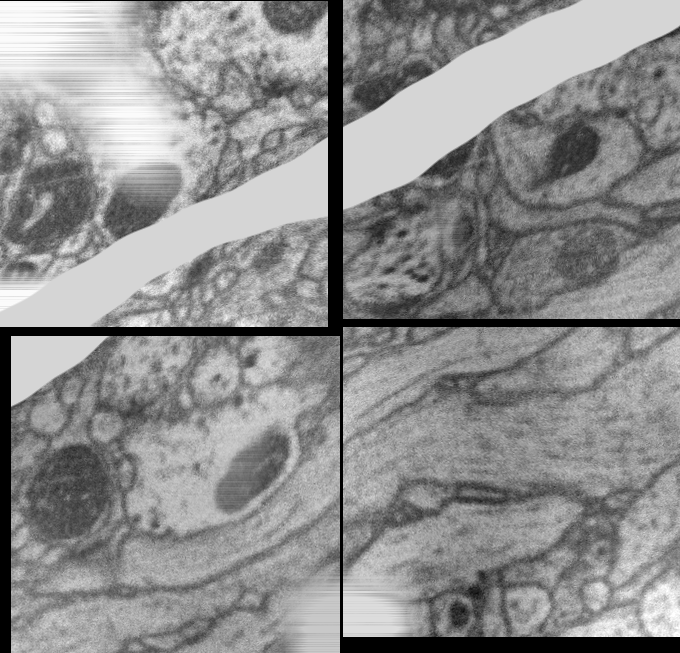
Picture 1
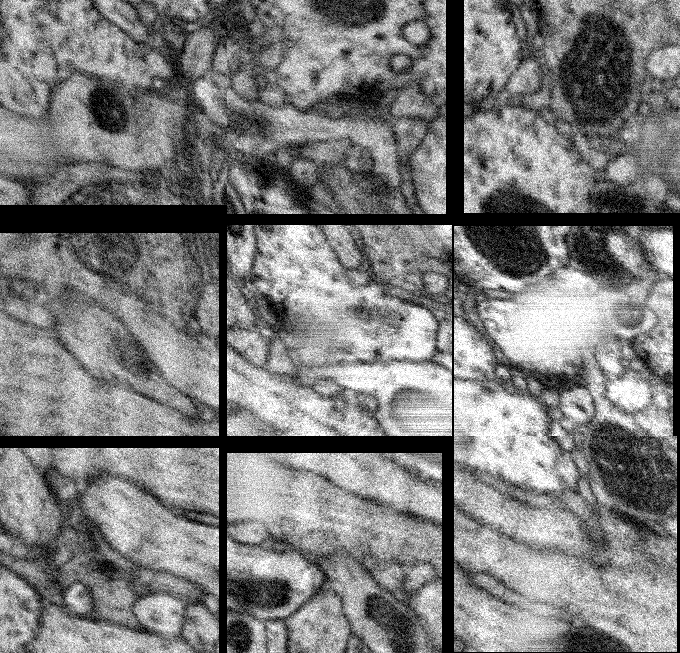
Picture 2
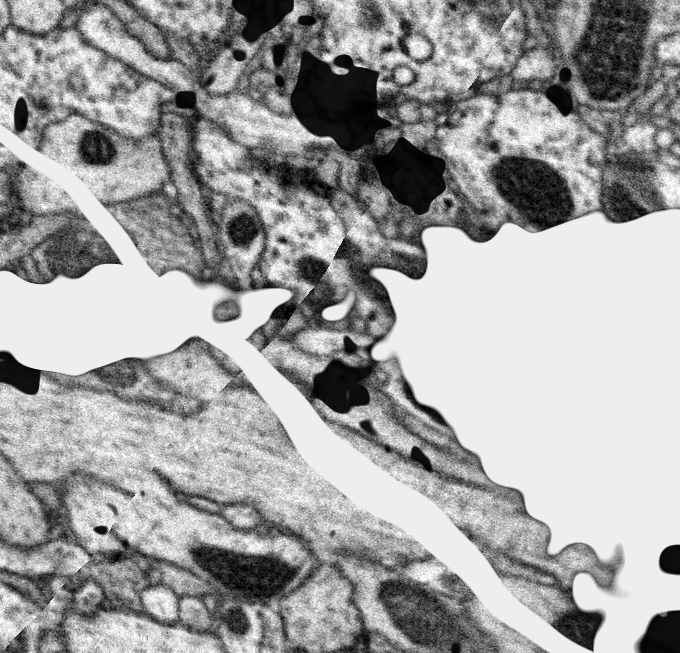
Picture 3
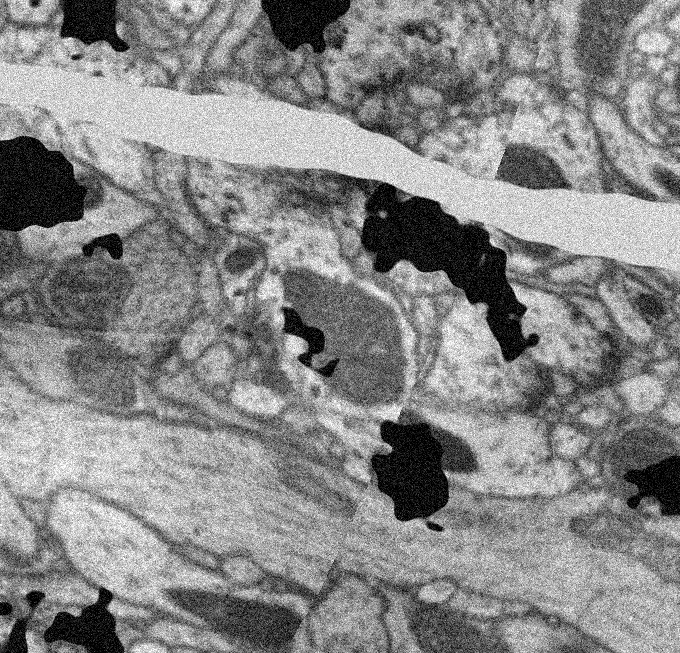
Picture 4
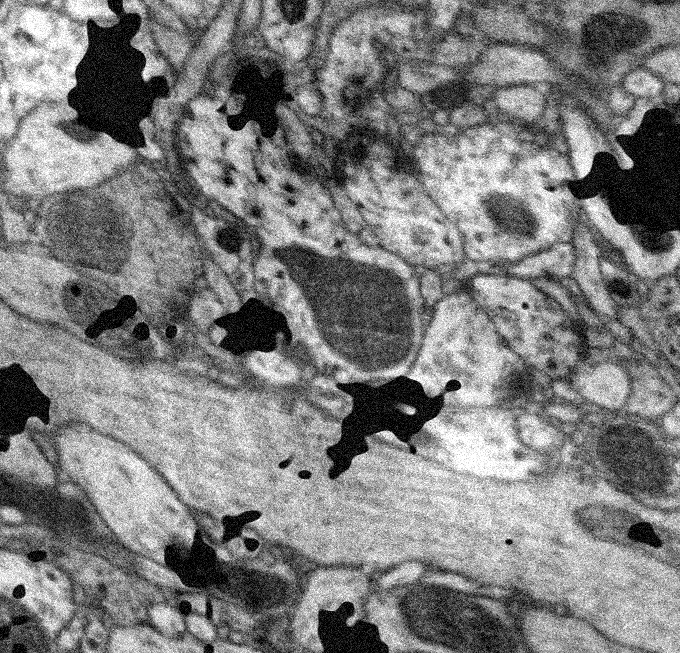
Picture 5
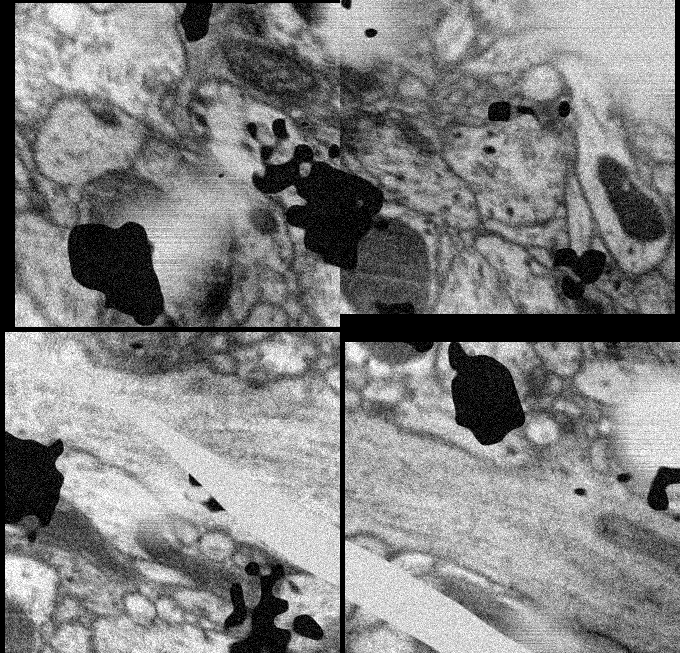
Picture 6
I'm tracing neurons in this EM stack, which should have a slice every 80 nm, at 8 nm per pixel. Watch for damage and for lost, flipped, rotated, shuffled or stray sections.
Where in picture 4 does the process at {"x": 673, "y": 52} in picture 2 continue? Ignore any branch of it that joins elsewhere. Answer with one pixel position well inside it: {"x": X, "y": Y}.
{"x": 655, "y": 41}

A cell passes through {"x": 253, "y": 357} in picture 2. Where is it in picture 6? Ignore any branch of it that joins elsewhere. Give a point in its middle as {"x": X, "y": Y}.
{"x": 262, "y": 322}

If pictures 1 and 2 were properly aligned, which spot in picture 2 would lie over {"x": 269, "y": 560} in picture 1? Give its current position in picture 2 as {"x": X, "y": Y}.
{"x": 412, "y": 521}

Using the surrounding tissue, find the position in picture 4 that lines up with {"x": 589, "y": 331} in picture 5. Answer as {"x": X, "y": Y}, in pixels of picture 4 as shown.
{"x": 616, "y": 344}

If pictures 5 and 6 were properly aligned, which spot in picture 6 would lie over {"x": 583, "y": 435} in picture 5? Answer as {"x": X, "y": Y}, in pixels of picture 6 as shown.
{"x": 596, "y": 430}

